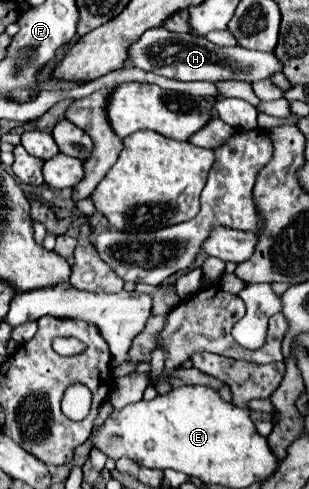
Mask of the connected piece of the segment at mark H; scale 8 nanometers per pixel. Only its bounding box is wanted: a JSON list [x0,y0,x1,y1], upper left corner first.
[130,28,282,84]

